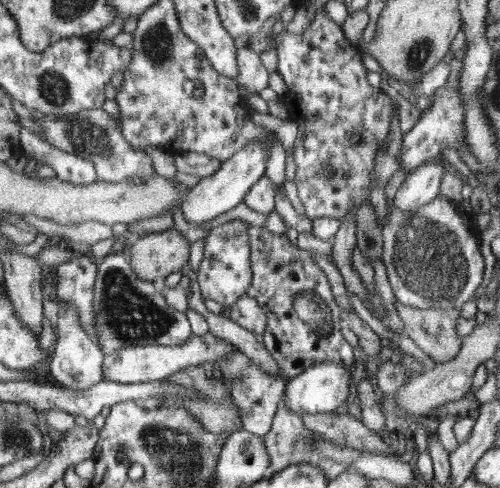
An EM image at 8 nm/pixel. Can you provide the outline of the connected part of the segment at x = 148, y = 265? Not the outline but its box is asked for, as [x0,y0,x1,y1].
[127,227,190,283]

